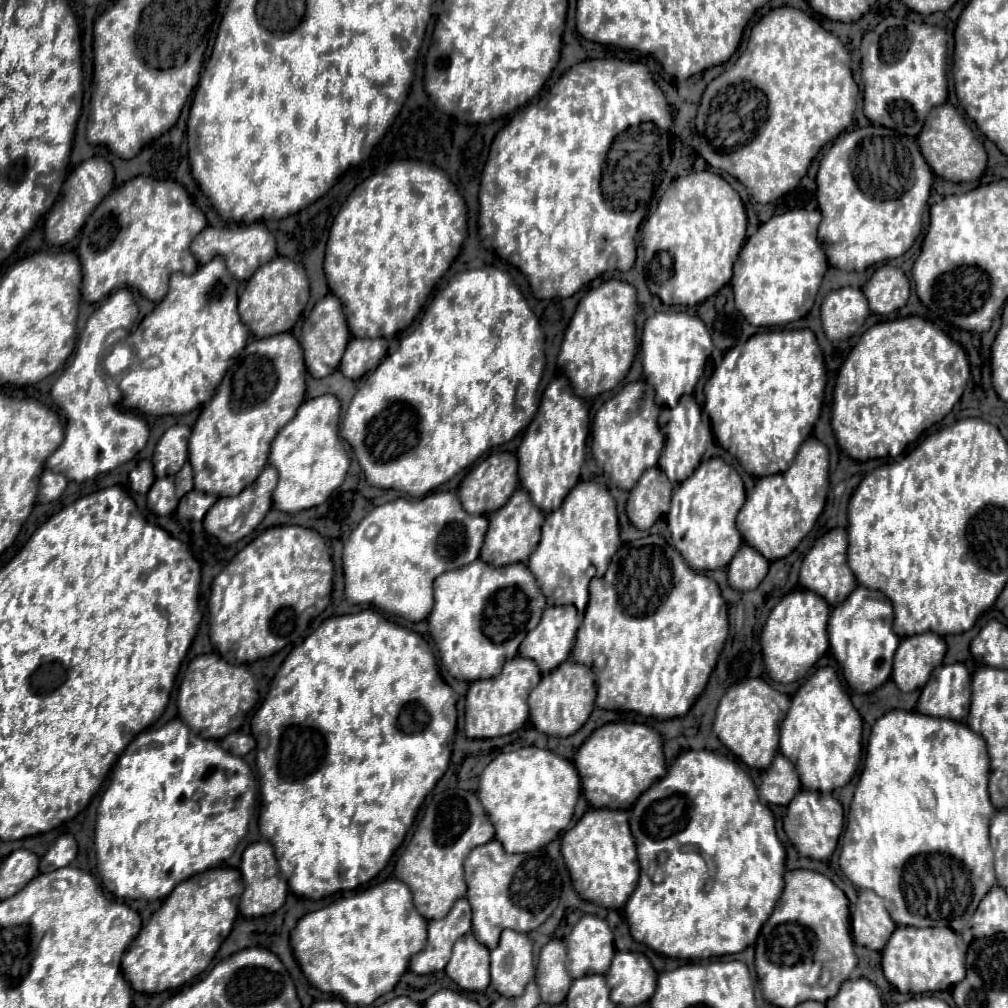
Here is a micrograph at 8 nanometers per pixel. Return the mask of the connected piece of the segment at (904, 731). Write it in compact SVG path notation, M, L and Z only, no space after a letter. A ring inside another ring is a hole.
M890 710L872 726L864 768L854 788L854 798L846 820L840 868L852 884L856 884L858 888L868 888L882 900L886 900L888 914L898 926L936 924L950 926L952 930L962 932L972 918L978 902L994 886L996 878L992 848L988 842L988 826L996 808L992 806L988 796L988 772L990 756L986 754L986 742L982 742L982 738L978 738L978 734L974 734L962 722L932 718L920 712ZM916 858L928 858L926 874L930 870L934 878L940 878L936 882L940 886L936 886L934 900L930 898L930 888L926 888L926 882L922 882L916 872ZM966 866L972 866L972 882ZM908 908L920 914L912 914L908 912Z

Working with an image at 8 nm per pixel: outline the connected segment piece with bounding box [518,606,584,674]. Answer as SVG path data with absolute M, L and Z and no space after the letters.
M552 606L552 608L546 608L544 614L542 614L540 624L534 630L530 630L526 634L526 638L522 640L520 650L518 650L520 656L538 662L540 672L548 674L550 670L560 666L570 656L570 650L574 646L574 638L576 638L578 626L581 625L583 617L584 614L580 614L574 606Z

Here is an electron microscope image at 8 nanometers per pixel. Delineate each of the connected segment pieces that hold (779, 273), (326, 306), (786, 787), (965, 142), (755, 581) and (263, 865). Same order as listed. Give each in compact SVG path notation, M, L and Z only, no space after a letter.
M796 208L772 216L740 250L730 284L736 308L752 326L782 326L800 320L814 306L822 276L828 270L824 250L816 236L818 224L818 210Z
M328 294L320 302L316 302L316 306L312 308L310 316L304 322L302 350L304 350L304 360L306 360L308 372L314 378L330 376L338 368L348 340L350 340L350 330L346 326L346 316L342 312L342 304L338 302L338 298L334 294Z
M778 754L772 766L762 774L762 786L758 788L758 796L766 804L786 806L798 790L800 790L800 780L794 770L794 764L786 756Z
M948 102L942 106L936 106L928 114L922 132L918 134L918 144L920 144L922 156L928 160L928 166L932 168L932 172L944 180L950 180L950 182L978 180L986 168L986 150L984 150L982 142L966 126L960 112Z
M742 544L738 554L728 564L728 584L740 592L754 590L764 580L768 566L770 562L766 562L766 558L758 554L758 550Z
M260 840L260 842L250 844L242 854L240 872L242 872L242 878L244 878L244 894L240 898L240 914L242 916L256 918L256 916L272 914L284 904L288 890L280 890L282 880L278 876L278 862L276 862L274 848L270 846L270 842Z

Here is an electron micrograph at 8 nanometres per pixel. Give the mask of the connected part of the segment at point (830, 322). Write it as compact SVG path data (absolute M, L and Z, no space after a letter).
M850 286L828 292L820 308L822 328L828 340L848 340L862 328L868 314L870 310L862 290Z

